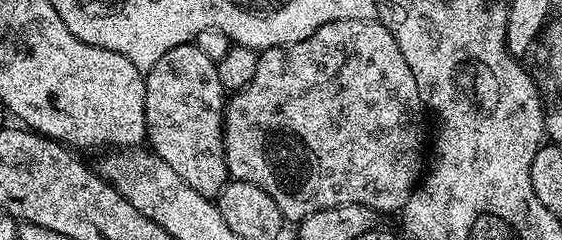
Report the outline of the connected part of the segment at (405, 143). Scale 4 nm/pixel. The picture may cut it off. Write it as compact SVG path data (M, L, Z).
M375 18L365 20L333 20L313 36L295 42L292 46L270 46L262 51L257 60L257 72L245 88L234 91L226 99L223 111L223 147L225 148L225 164L228 175L234 181L257 184L257 188L269 192L277 208L281 208L284 219L288 223L297 224L305 216L313 216L313 212L321 212L321 208L337 208L341 204L361 204L380 215L402 211L409 196L420 185L423 170L423 149L428 149L429 134L423 127L425 107L417 92L417 80L413 80L413 72L409 72L409 64L405 64L405 56L401 56L401 48L397 48L397 40L393 32Z

